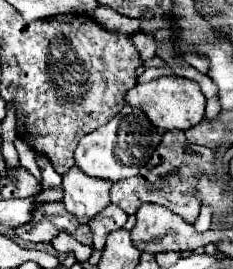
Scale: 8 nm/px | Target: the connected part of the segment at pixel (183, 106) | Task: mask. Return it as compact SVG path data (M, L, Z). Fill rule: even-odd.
M161 76L147 84L137 84L125 94L125 104L139 108L151 120L151 124L163 132L187 130L197 126L205 116L205 96L197 82L177 76Z

